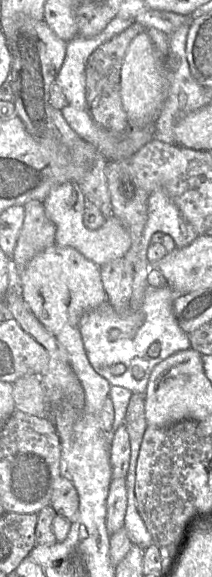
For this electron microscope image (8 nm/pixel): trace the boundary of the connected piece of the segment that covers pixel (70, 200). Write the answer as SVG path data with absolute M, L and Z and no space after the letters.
M67 181L54 186L42 203L46 215L56 226L55 244L75 248L98 266L124 257L130 249L130 234L114 215L107 217L103 225L96 230L86 228L83 216L87 201L77 182Z

